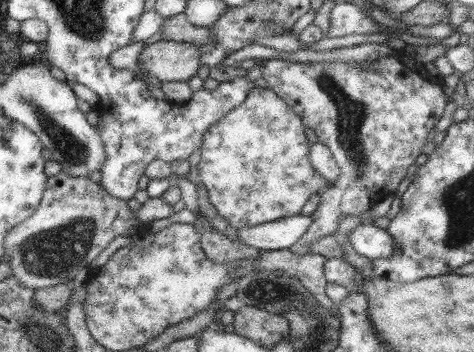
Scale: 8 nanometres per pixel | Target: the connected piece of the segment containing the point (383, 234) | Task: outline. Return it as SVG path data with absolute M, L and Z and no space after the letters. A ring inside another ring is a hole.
M359 224L346 235L346 242L353 252L367 260L386 258L393 249L393 240L386 230L381 230L373 224Z

